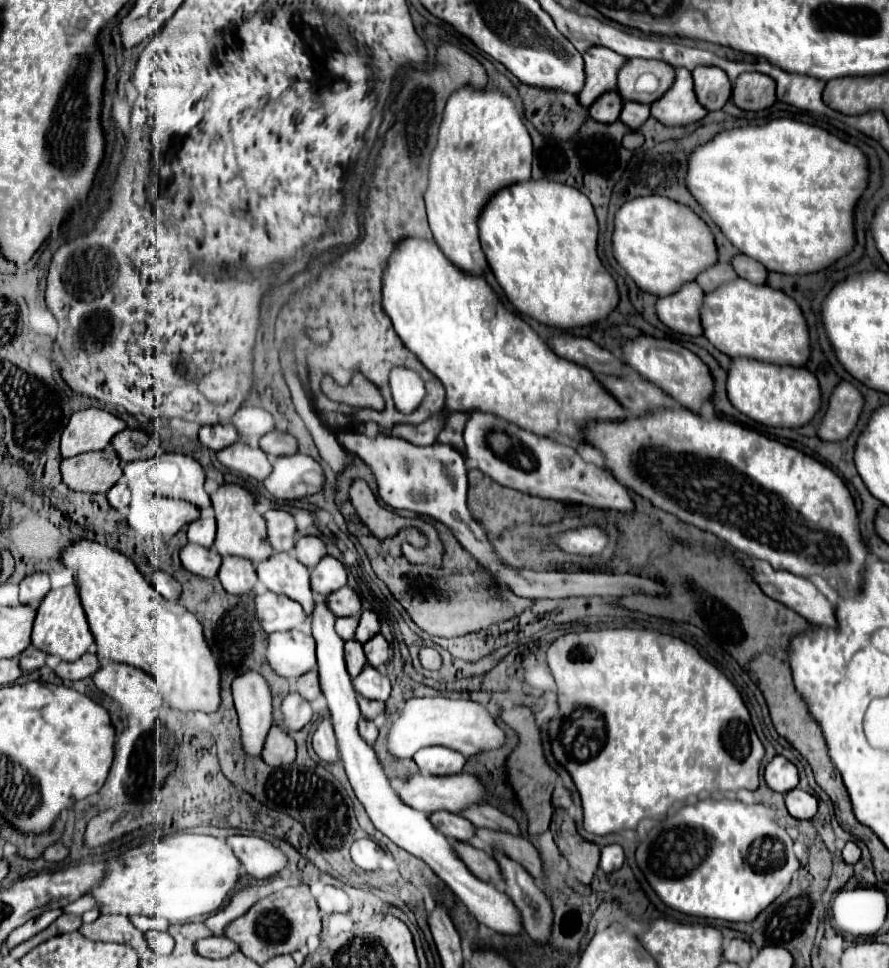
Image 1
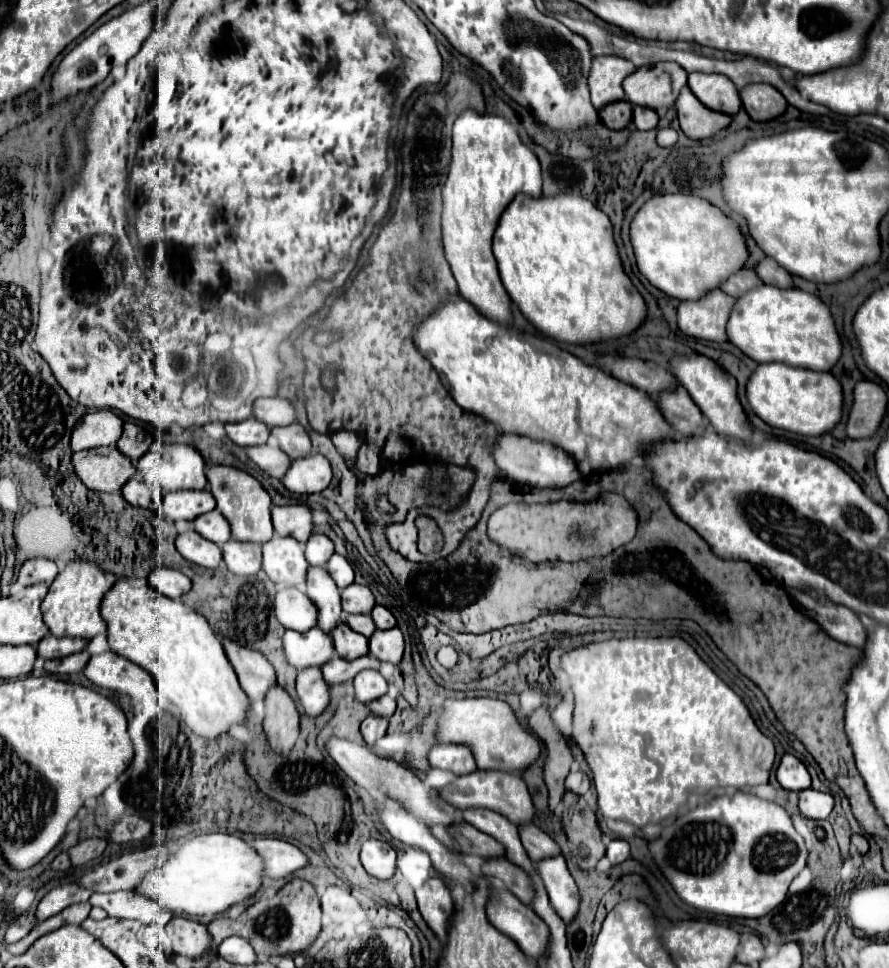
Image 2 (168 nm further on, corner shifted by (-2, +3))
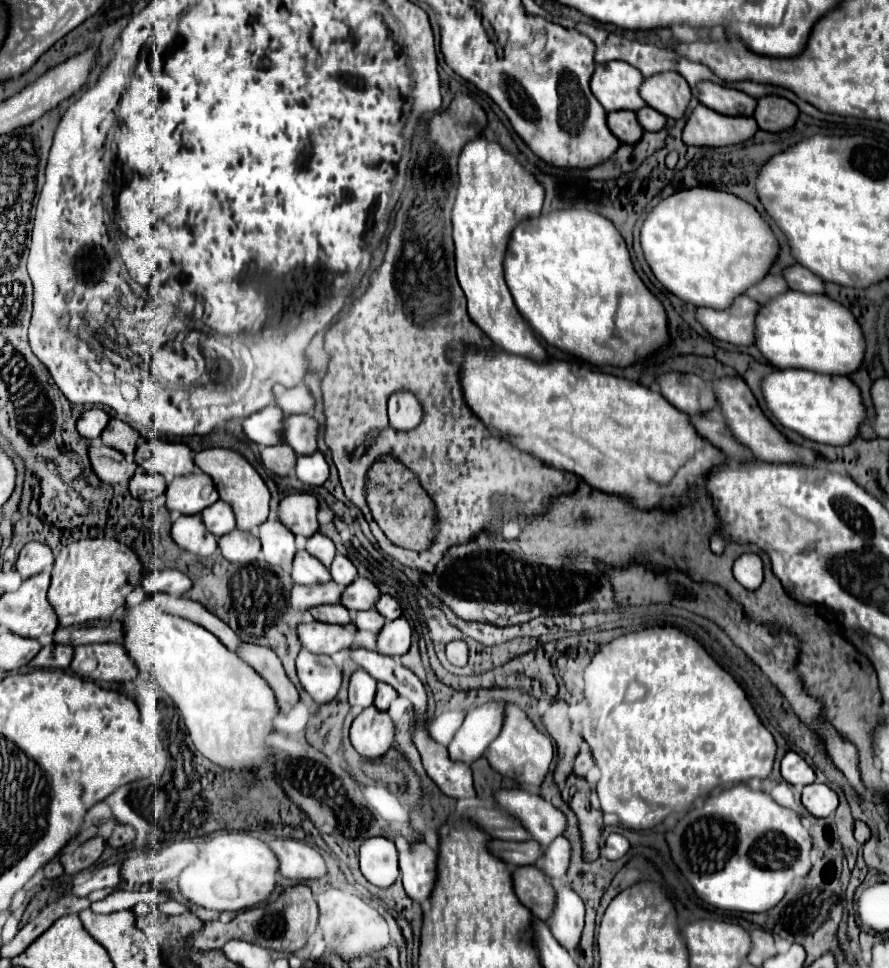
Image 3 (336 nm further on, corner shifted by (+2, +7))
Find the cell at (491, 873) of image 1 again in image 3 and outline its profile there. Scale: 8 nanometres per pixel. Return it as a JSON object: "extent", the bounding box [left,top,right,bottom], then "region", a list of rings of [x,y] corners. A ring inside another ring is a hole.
{"extent":[512,866,554,920],"region":[[[518,866],[512,870],[518,900],[540,920],[548,920],[554,908],[554,886],[536,866]]]}

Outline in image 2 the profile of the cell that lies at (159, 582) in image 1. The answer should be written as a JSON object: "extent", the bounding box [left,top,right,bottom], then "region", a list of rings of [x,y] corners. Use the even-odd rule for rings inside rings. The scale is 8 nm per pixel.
{"extent":[148,568,192,600],"region":[[[154,568],[148,582],[154,590],[158,590],[162,596],[168,596],[172,600],[186,594],[192,586],[188,576],[184,576],[180,570],[172,570],[172,568]]]}

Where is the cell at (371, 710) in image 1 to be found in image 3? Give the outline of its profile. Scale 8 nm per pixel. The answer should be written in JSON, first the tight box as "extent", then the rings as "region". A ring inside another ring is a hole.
{"extent":[374,684,398,710],"region":[[[378,684],[378,690],[376,690],[376,698],[374,698],[374,706],[380,708],[380,710],[388,710],[388,706],[392,704],[392,700],[396,700],[398,694],[392,686],[388,684]]]}

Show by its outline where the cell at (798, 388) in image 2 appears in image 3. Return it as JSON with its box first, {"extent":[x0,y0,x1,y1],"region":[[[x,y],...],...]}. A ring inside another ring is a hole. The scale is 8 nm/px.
{"extent":[762,370,864,446],"region":[[[774,370],[762,378],[762,396],[766,408],[776,420],[808,440],[842,446],[856,438],[864,418],[860,390],[848,376],[830,376],[812,370]]]}

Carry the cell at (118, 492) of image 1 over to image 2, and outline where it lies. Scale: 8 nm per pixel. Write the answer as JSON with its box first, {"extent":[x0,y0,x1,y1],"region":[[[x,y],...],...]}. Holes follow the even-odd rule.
{"extent":[122,478,152,508],"region":[[[130,478],[128,484],[124,484],[122,496],[132,506],[140,506],[140,508],[150,508],[152,506],[152,492],[150,492],[150,488],[144,482],[136,480],[136,478]]]}

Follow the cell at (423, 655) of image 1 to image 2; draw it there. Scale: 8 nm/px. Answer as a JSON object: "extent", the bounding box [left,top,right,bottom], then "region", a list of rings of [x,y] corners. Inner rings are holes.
{"extent":[438,646,458,668],"region":[[[444,646],[438,650],[438,662],[444,668],[454,668],[458,664],[458,652],[454,646]]]}

